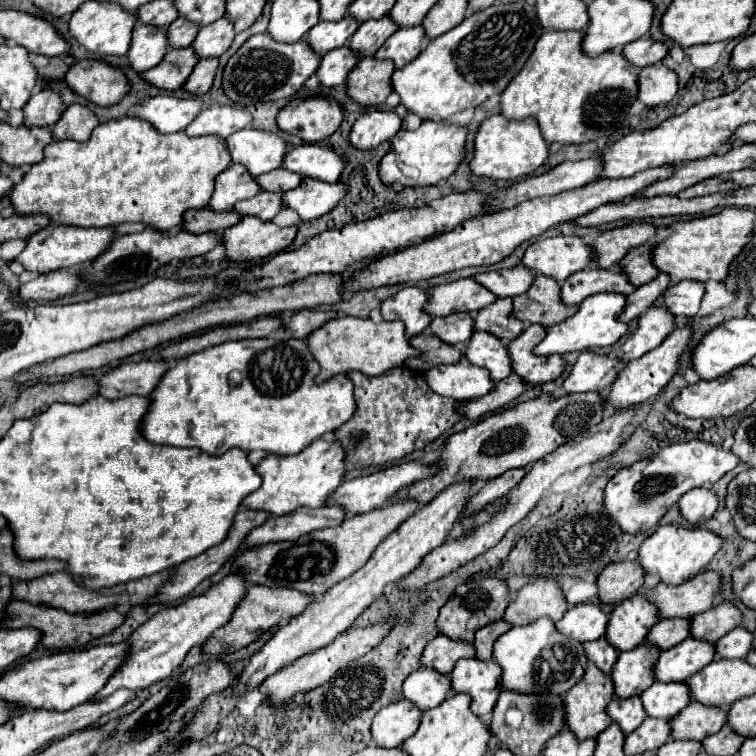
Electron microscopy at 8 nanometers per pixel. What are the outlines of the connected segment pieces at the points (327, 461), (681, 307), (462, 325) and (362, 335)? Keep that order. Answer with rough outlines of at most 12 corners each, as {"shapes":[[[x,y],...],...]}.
{"shapes":[[[316,439],[266,455],[242,501],[284,515],[320,507],[344,481],[344,447]],[[680,281],[664,293],[662,307],[694,317],[704,283]],[[474,315],[434,317],[430,329],[450,345],[474,333]],[[340,317],[308,337],[316,381],[420,357],[402,321]]]}

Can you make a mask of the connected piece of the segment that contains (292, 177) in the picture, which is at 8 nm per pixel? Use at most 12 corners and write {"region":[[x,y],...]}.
{"region":[[274,169],[256,177],[262,191],[284,193],[300,185],[302,175]]}

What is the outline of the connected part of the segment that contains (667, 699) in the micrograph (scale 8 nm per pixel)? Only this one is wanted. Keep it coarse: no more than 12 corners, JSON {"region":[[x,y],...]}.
{"region":[[654,683],[640,695],[650,717],[672,719],[688,703],[686,683]]}

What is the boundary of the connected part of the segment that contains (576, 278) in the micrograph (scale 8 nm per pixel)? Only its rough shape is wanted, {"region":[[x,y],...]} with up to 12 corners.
{"region":[[590,267],[566,279],[562,301],[578,305],[592,293],[630,295],[620,269]]}

